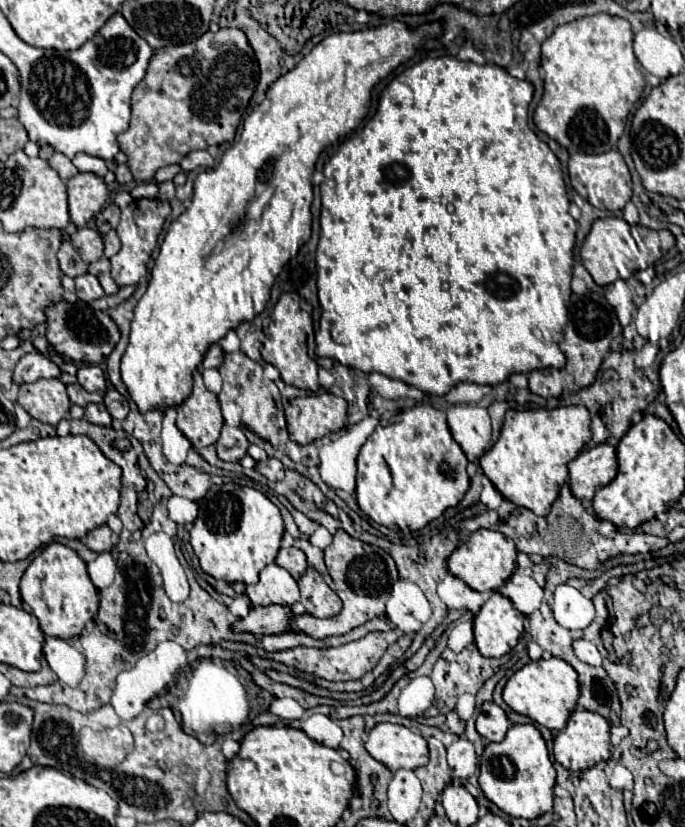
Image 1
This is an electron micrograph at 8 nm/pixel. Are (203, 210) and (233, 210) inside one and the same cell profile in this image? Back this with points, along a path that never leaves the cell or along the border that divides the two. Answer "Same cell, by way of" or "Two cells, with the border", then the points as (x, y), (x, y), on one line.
Same cell, by way of (218, 208)

